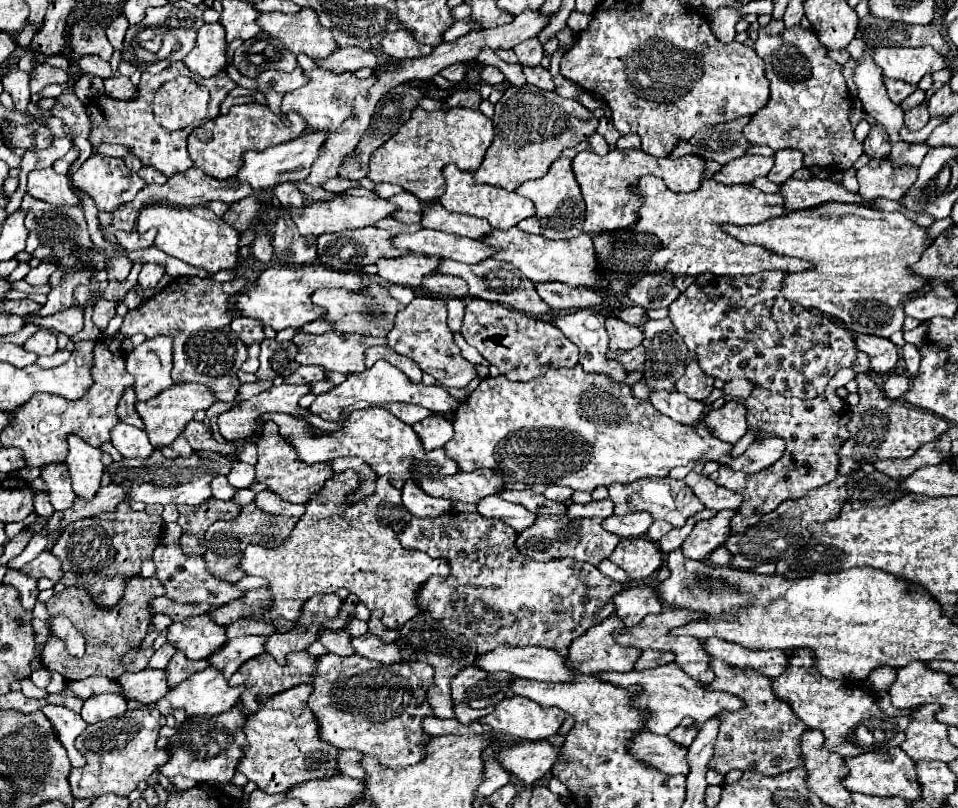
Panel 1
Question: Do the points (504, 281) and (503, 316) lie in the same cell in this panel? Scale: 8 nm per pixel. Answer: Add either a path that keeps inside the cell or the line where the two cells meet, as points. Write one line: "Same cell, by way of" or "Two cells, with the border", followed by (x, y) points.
Two cells, with the border (475, 298), (499, 302), (514, 310), (540, 318)

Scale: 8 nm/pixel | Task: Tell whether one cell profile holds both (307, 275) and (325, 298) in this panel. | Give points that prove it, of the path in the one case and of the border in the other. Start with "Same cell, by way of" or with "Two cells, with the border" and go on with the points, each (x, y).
Two cells, with the border (320, 318), (324, 310), (311, 303), (311, 295), (315, 291), (324, 288), (343, 288), (358, 291), (364, 287), (364, 282)

